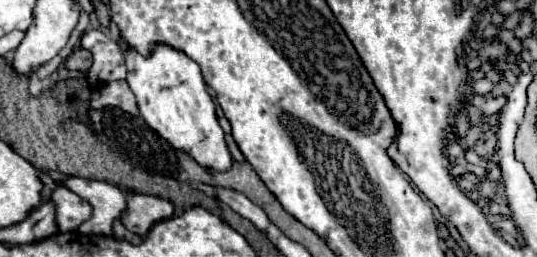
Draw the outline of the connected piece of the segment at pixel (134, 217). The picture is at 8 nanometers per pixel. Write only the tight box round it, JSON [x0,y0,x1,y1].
[120,194,174,236]

